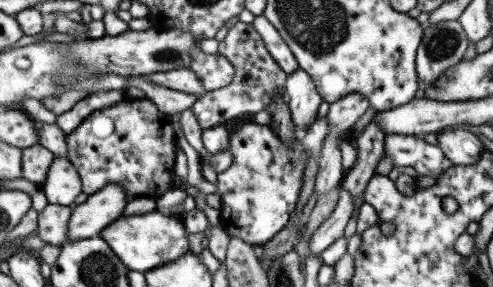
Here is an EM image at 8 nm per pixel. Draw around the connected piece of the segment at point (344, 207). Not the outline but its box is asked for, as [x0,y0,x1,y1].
[308,189,353,256]

